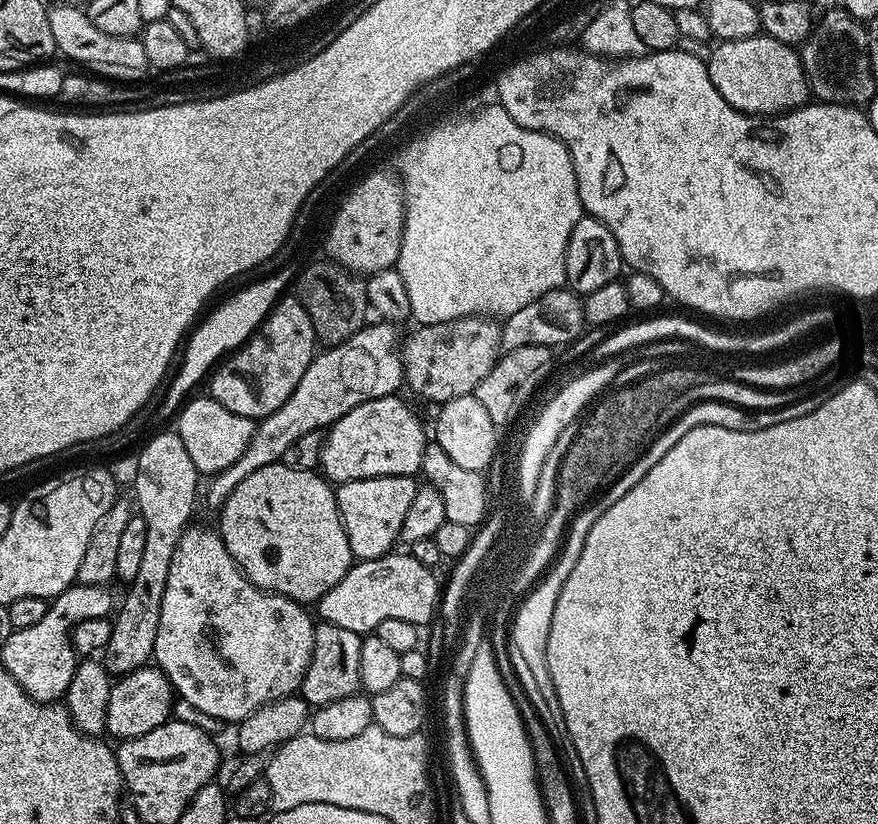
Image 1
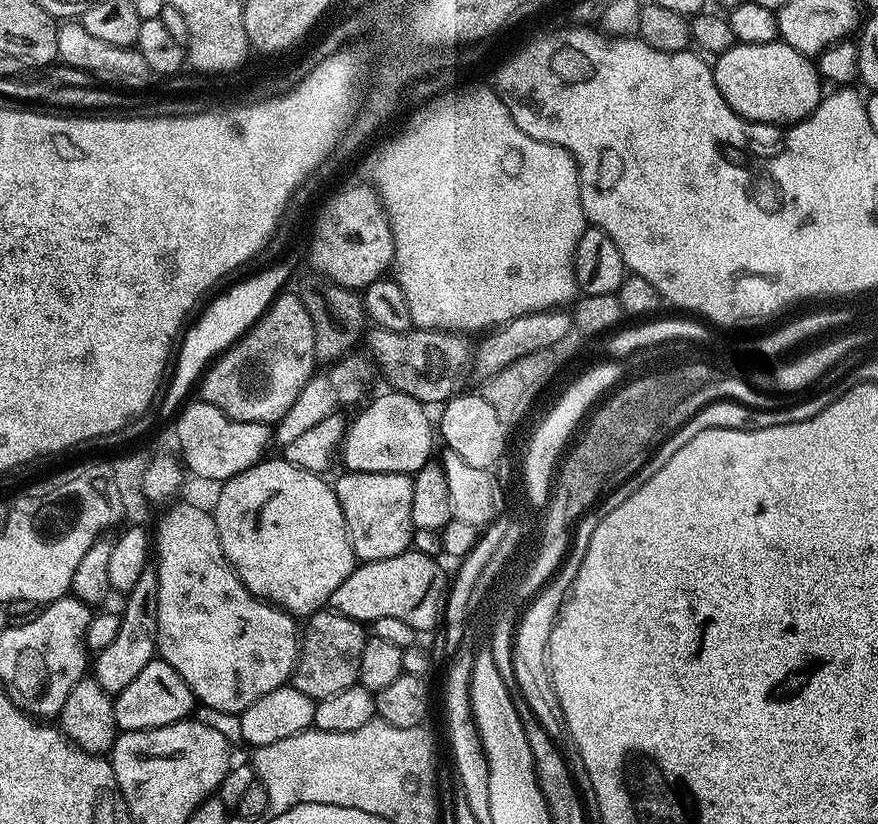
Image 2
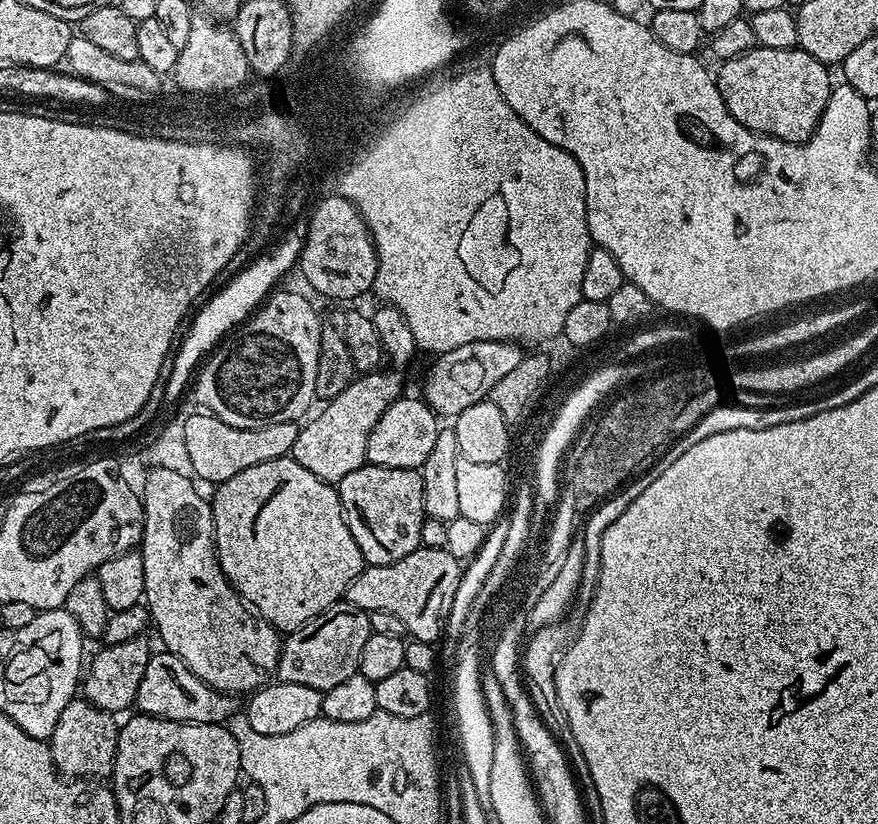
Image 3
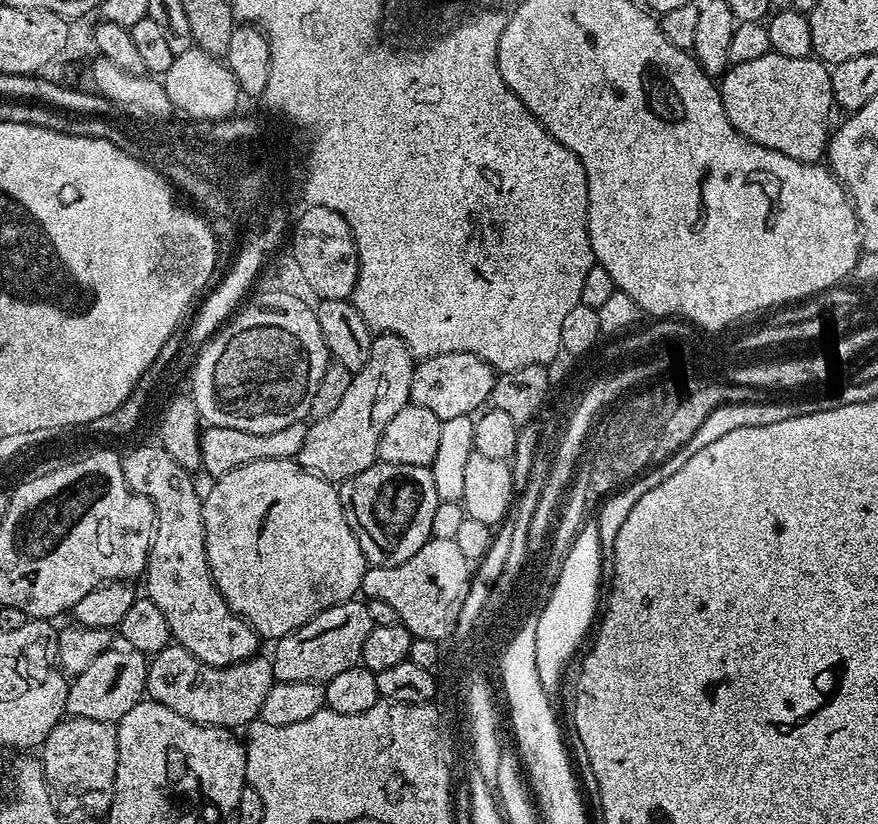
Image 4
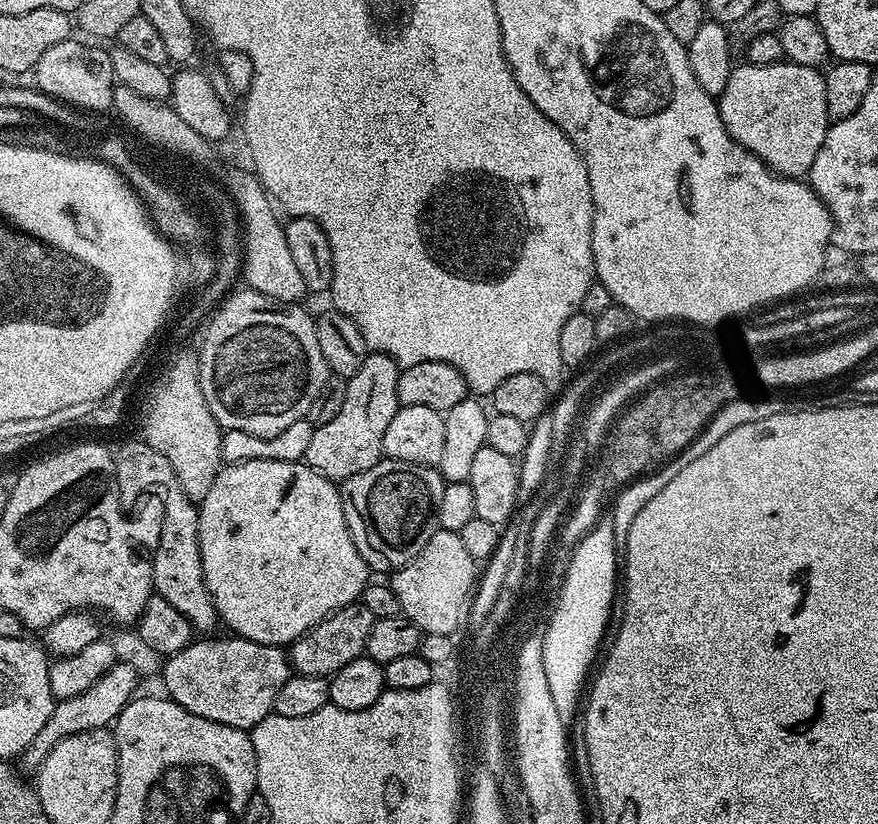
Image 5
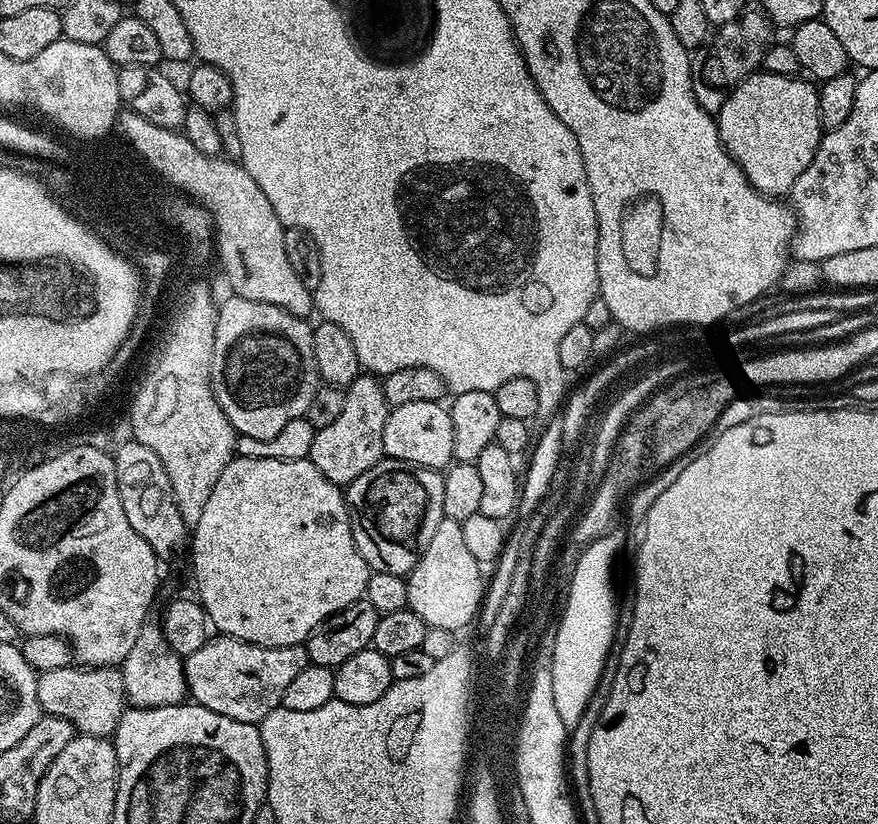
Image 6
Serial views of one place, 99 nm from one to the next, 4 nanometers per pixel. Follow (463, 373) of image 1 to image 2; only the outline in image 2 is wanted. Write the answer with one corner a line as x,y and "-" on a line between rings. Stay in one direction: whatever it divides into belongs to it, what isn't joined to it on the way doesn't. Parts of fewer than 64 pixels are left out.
369,327
366,332
368,352
374,363
380,367
384,380
393,392
410,394
419,404
425,406
443,405
452,399
457,391
460,371
470,360
470,344
463,335
455,332
437,332
431,328
413,327
407,332
395,332
385,328

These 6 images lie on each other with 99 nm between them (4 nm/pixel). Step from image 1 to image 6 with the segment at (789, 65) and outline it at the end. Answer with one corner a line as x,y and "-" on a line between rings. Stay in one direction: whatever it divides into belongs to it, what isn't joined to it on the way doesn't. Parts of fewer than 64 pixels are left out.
759,71
725,95
716,125
724,148
763,196
784,198
820,145
818,88
811,79

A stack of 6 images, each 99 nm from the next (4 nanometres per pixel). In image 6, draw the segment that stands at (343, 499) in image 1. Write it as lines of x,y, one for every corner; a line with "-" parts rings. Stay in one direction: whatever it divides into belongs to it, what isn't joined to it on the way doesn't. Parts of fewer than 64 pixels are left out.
385,458
379,460
366,474
358,474
354,482
347,485
348,513
352,519
354,542
372,572
385,572
407,577
412,567
420,561
420,555
430,546
438,522
445,520
443,512
444,477
435,468
423,468
420,464
408,464
404,460

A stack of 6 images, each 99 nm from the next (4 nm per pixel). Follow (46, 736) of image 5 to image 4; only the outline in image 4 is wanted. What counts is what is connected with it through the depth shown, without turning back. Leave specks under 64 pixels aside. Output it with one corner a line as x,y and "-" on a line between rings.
113,646
98,654
82,674
68,685
65,713
78,718
94,718
98,722
115,725
129,710
145,699
148,686
149,657
142,652
133,652
127,646

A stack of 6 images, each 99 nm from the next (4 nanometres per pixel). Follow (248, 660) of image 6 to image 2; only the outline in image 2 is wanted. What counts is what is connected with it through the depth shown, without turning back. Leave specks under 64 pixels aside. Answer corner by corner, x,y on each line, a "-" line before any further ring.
153,658
142,666
138,678
126,686
126,690
115,693
112,705
116,727
120,732
133,732
173,724
179,720
189,719
197,707
196,695
186,686
186,682
166,661

